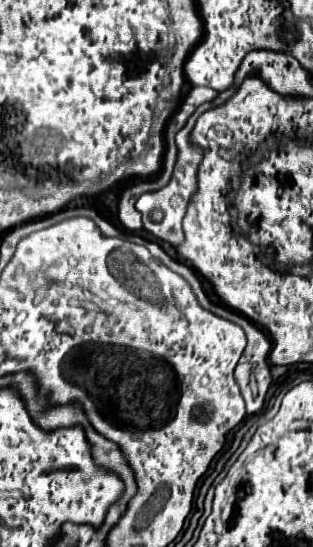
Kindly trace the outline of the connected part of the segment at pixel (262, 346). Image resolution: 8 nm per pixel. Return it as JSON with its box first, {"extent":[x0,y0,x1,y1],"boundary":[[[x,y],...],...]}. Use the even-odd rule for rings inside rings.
{"extent":[164,257,272,415],"boundary":[[[164,257],[164,263],[166,263],[170,269],[174,269],[176,273],[180,273],[180,275],[192,285],[192,289],[194,289],[194,293],[196,293],[196,297],[198,297],[198,301],[200,301],[202,307],[214,311],[216,315],[222,315],[224,319],[228,319],[228,321],[232,321],[232,323],[238,323],[238,325],[244,329],[244,333],[246,333],[246,337],[248,337],[248,345],[246,345],[244,355],[240,357],[240,361],[238,361],[238,365],[236,365],[234,375],[236,375],[236,383],[240,385],[242,397],[244,397],[244,401],[246,401],[246,413],[252,415],[259,412],[264,406],[268,387],[270,387],[270,383],[272,383],[272,377],[270,377],[270,363],[268,363],[268,355],[270,355],[270,341],[268,341],[268,337],[266,337],[250,319],[246,319],[244,315],[240,315],[240,313],[236,313],[236,311],[228,309],[228,307],[224,307],[224,305],[220,305],[220,303],[216,303],[216,301],[212,301],[212,299],[208,297],[208,293],[204,291],[204,285],[202,285],[200,277],[196,275],[196,271],[194,271],[192,267],[188,267],[188,265],[180,263],[180,261],[174,261],[172,257]]]}

